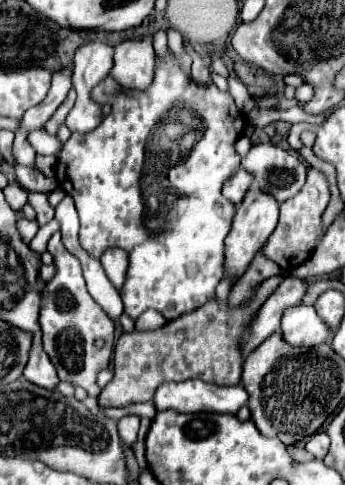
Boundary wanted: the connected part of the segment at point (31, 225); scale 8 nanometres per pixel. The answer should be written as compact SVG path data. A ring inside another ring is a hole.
M19 219L17 221L17 227L19 227L19 233L21 233L21 237L25 239L25 241L31 241L33 237L35 237L35 233L39 231L39 223L37 223L37 219Z

